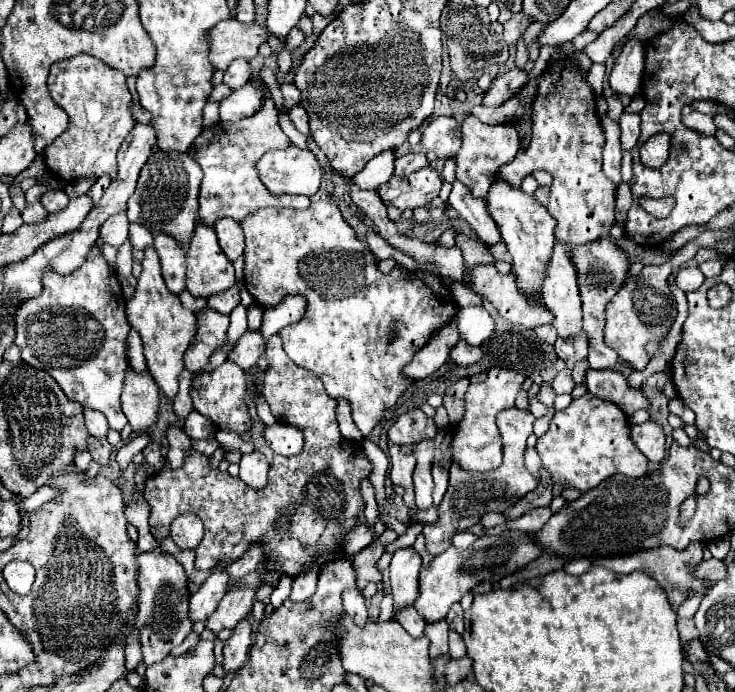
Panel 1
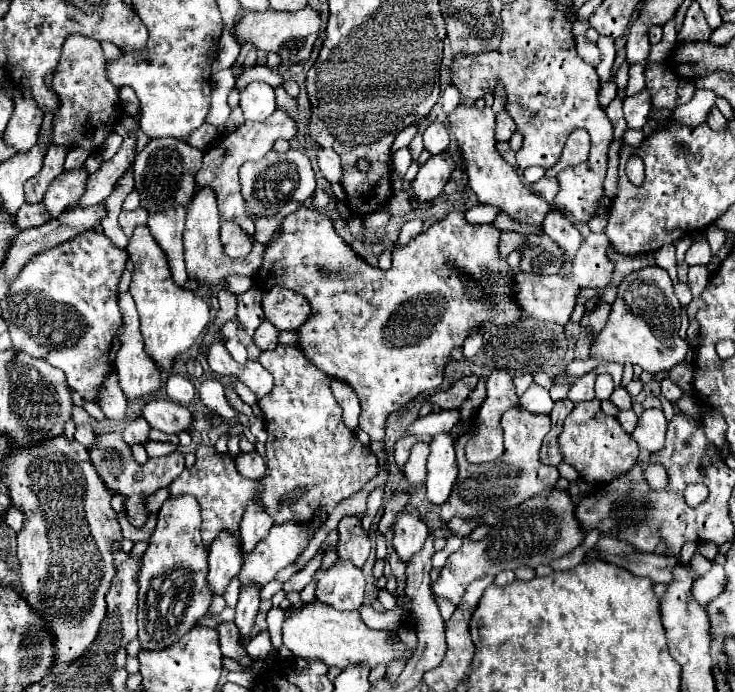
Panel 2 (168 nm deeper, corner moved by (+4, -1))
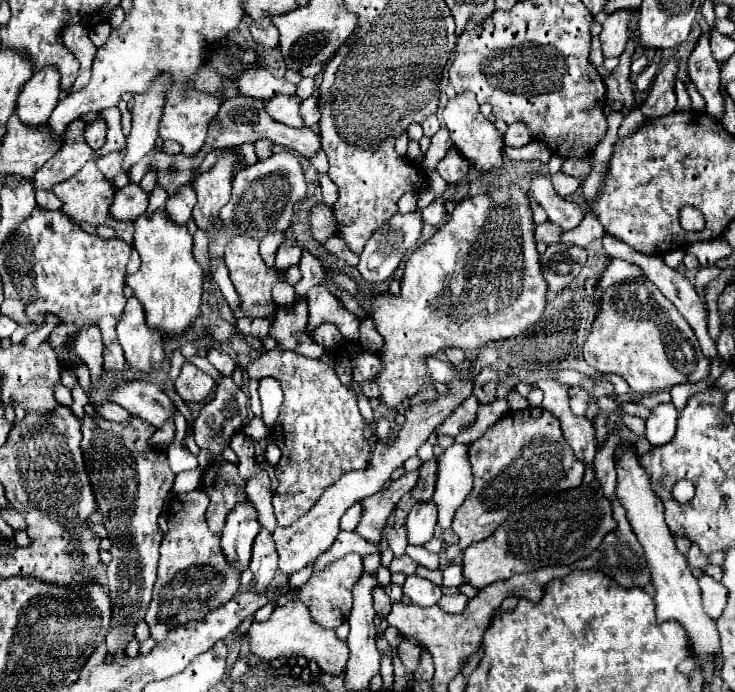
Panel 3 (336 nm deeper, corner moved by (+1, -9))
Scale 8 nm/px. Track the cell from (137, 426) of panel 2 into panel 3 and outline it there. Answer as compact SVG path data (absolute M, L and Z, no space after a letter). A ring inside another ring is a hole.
M105 403L103 407L97 407L97 413L103 417L103 419L109 419L109 421L115 421L115 423L129 423L133 419L133 415L129 415L123 407L115 405L115 403Z

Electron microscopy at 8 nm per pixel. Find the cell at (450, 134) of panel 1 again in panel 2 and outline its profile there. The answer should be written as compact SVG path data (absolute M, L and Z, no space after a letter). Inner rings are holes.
M432 123L426 131L424 131L424 147L436 155L436 153L442 153L448 149L448 143L450 143L450 135L448 135L448 129L444 123Z

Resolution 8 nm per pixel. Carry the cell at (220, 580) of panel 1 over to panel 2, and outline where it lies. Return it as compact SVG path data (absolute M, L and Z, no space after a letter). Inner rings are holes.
M222 533L214 539L208 555L208 583L214 595L222 595L226 591L226 585L238 575L238 569L242 569L242 561L244 557L242 549L238 549L236 533Z

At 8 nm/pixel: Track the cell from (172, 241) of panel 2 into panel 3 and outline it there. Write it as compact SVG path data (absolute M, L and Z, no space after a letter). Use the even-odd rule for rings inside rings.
M191 185L181 189L181 193L177 193L177 197L167 199L165 213L167 213L169 221L173 221L175 225L185 225L191 219L191 209L195 207L195 201L197 199L195 199Z

